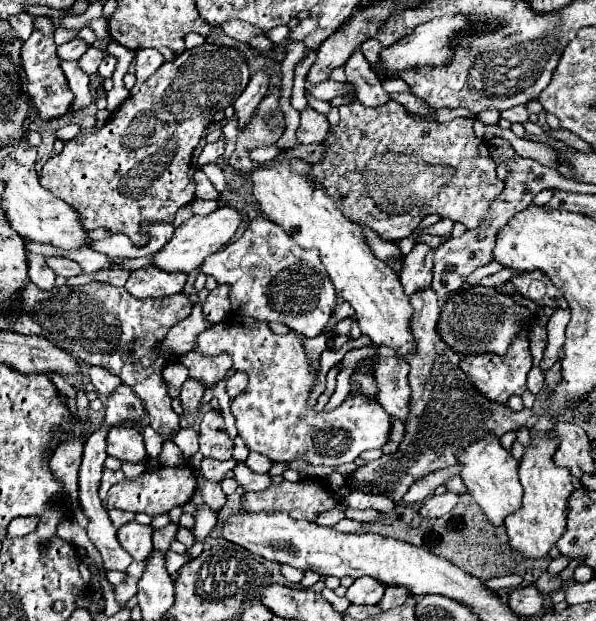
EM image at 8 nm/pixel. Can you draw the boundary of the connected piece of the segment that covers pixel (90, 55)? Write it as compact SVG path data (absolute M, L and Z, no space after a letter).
M90 47L90 49L88 49L88 53L86 53L78 63L80 63L80 67L82 67L88 75L94 75L94 73L98 71L98 65L100 65L102 57L104 57L104 53L102 53L100 49Z

